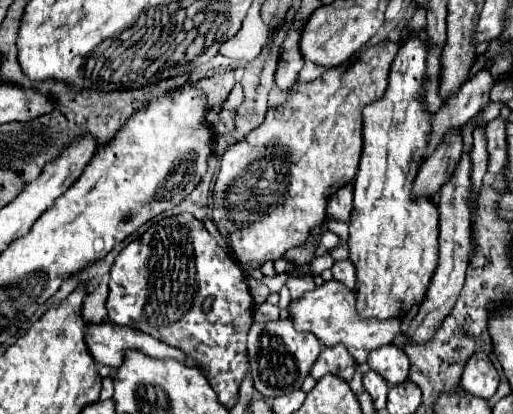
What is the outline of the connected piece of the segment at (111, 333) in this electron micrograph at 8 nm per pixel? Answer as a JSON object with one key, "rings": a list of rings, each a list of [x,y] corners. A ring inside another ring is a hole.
{"rings":[[[97,323],[89,325],[89,333],[85,333],[85,343],[89,345],[89,355],[107,367],[119,367],[127,349],[143,351],[151,357],[173,357],[187,365],[195,365],[185,353],[175,347],[161,345],[161,341],[141,333],[139,329],[127,325],[113,325],[113,323]]]}

